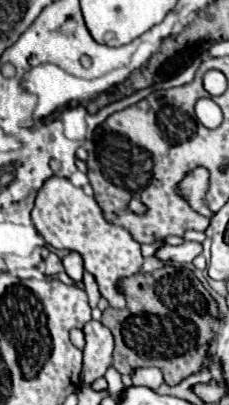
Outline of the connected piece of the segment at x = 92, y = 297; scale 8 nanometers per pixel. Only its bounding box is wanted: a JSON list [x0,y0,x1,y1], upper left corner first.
[82,272,100,306]

